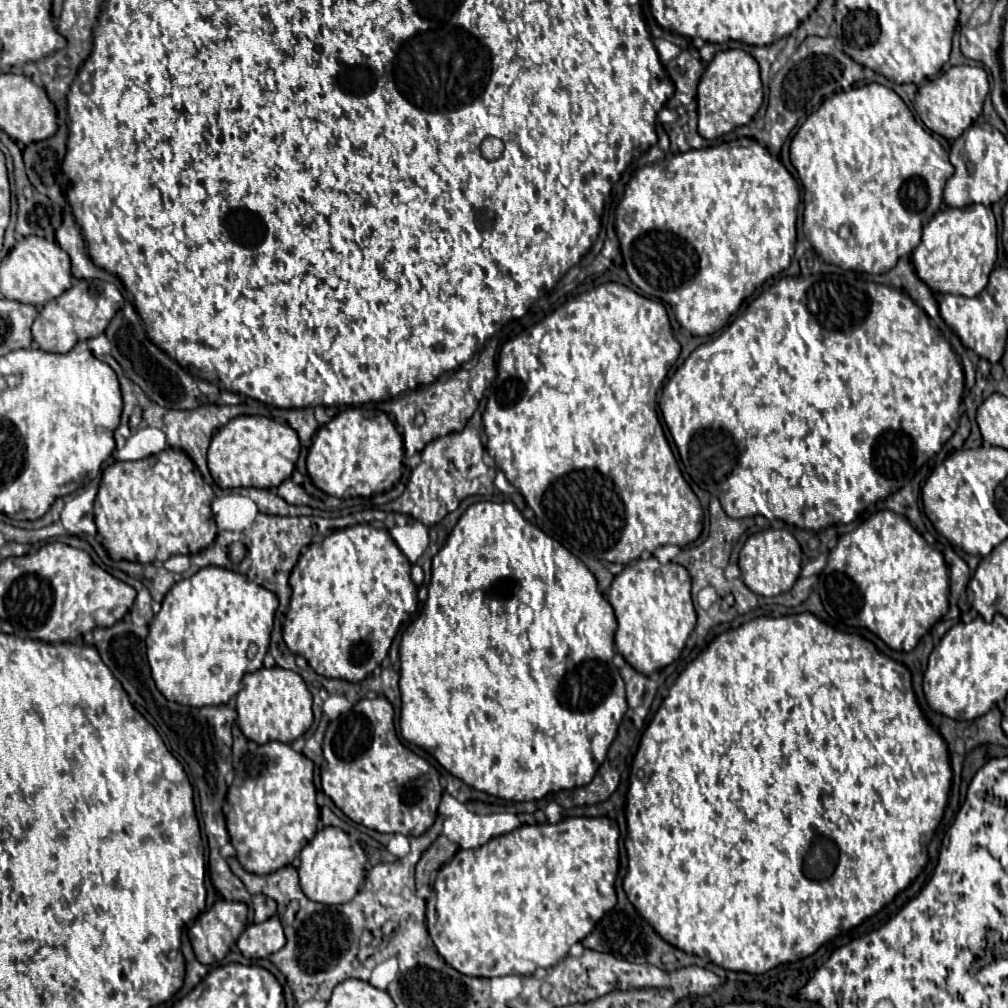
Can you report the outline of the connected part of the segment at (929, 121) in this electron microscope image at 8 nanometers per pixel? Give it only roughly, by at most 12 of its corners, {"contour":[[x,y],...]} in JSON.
{"contour":[[951,67],[919,87],[915,111],[957,139],[981,115],[983,67]]}

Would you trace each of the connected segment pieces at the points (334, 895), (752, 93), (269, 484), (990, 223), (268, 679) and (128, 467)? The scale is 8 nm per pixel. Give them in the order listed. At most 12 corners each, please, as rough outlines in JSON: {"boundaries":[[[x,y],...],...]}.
{"boundaries":[[[339,827],[301,851],[299,881],[317,903],[351,901],[367,856]],[[719,51],[697,91],[699,135],[747,125],[763,103],[757,61]],[[241,415],[213,437],[221,489],[273,489],[301,451],[289,425]],[[983,205],[941,209],[913,251],[933,293],[977,297],[997,259]],[[301,675],[243,677],[237,725],[249,741],[293,743],[313,723]],[[177,449],[103,471],[95,525],[115,561],[195,555],[212,487]]]}

